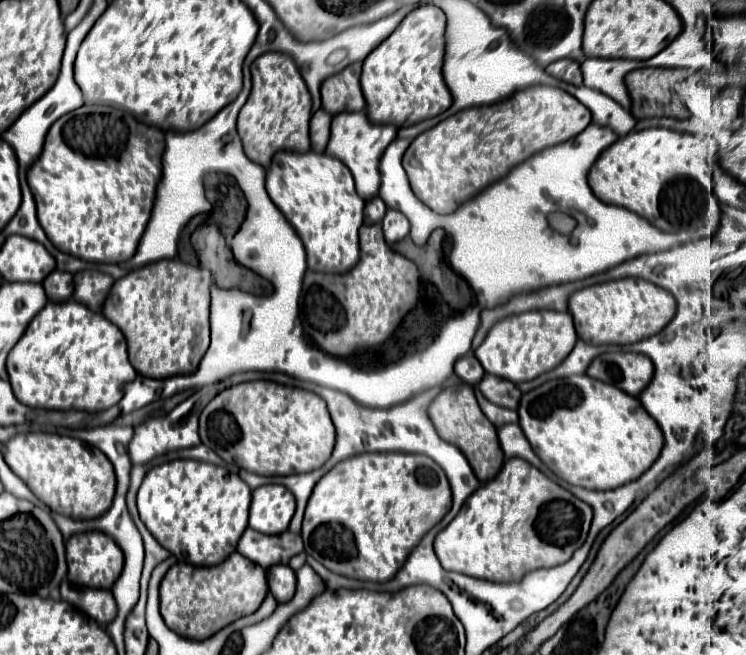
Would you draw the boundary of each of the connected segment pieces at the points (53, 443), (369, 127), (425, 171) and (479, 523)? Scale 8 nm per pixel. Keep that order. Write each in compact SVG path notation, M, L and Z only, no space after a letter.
M18 433L4 445L4 461L52 511L72 519L96 519L114 499L116 475L108 457L74 437Z
M344 111L344 113L334 115L334 119L332 119L332 133L330 133L326 153L330 153L330 157L340 159L352 171L354 181L356 181L356 191L364 201L378 195L380 157L382 157L384 149L396 139L396 131L398 131L398 127L394 127L394 125L370 123L364 111L356 111L356 113Z
M534 85L506 101L458 111L420 133L404 153L402 165L414 195L424 205L436 213L452 213L490 183L502 179L514 165L546 147L576 137L590 121L590 111L570 93L548 85Z
M506 459L502 471L466 499L458 515L434 539L434 551L446 571L510 583L540 567L566 563L584 543L592 507L524 459Z

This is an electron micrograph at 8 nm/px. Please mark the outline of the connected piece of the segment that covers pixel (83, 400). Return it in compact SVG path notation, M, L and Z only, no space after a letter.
M68 299L66 303L46 303L46 307L34 317L34 323L26 329L26 335L18 341L18 347L8 354L6 369L20 403L34 409L78 409L90 413L116 405L124 395L124 387L136 377L136 371L128 361L122 331L102 313L94 313L88 307L82 307L82 303L74 303L74 299Z

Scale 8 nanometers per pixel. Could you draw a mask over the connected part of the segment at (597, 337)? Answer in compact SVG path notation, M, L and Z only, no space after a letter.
M636 277L606 281L574 291L568 299L576 333L590 345L628 345L660 333L676 313L676 301L666 289Z

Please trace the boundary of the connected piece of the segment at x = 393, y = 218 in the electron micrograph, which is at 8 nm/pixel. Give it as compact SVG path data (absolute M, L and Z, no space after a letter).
M388 209L384 219L382 219L382 229L384 229L384 237L386 237L386 243L392 245L400 239L404 239L410 231L410 223L406 219L406 215L402 215L400 211L396 209Z

